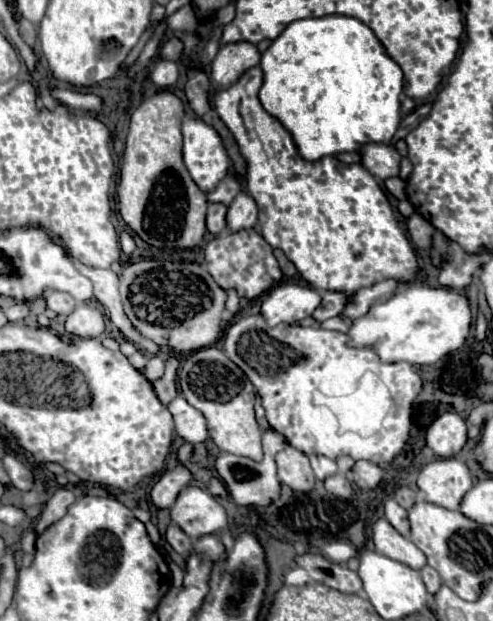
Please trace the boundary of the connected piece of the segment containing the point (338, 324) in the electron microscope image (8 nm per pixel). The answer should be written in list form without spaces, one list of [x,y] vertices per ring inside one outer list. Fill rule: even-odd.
[[[336,316],[336,318],[330,318],[330,320],[324,320],[322,324],[320,324],[322,328],[326,328],[326,330],[338,330],[338,332],[348,332],[348,328],[350,328],[350,320],[346,320],[346,318],[342,318],[342,316]]]

